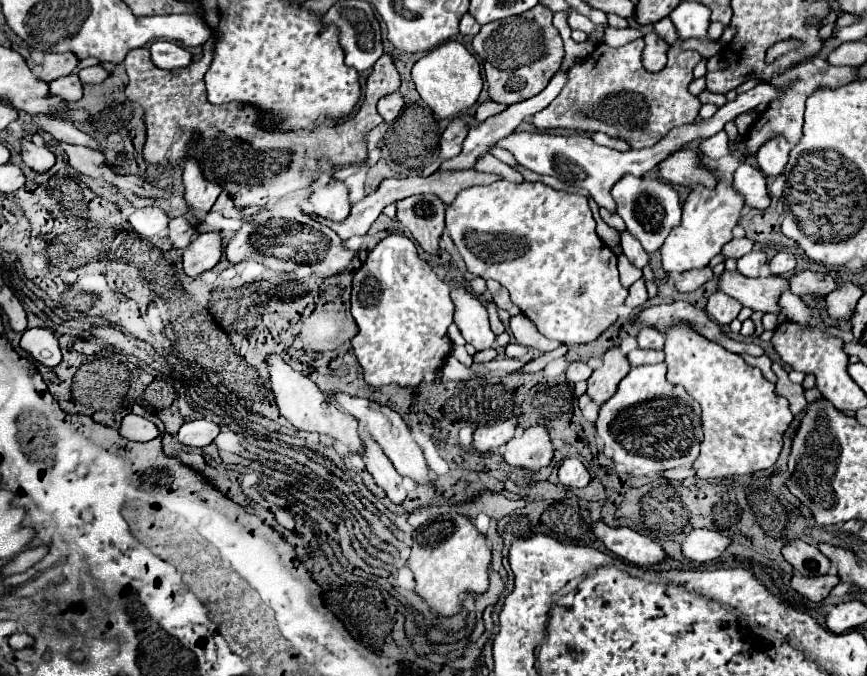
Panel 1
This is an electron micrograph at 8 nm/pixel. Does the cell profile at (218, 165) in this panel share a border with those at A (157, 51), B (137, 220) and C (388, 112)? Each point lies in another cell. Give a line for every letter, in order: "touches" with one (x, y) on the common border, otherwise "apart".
A: touches (165, 68)
B: apart
C: touches (378, 101)

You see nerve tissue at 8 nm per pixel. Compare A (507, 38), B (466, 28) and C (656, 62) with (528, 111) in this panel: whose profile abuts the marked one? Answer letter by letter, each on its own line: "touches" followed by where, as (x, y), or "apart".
A: touches (536, 93)
B: apart
C: apart

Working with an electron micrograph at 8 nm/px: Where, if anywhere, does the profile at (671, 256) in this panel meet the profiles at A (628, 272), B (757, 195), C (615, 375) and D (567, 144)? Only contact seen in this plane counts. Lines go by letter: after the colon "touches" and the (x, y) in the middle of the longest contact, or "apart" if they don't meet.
A: apart
B: touches (738, 194)
C: apart
D: apart

